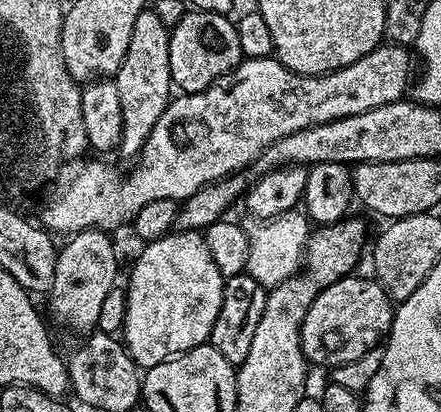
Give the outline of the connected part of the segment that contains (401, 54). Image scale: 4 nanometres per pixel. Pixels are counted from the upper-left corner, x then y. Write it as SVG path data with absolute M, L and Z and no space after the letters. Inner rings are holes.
M380 45L368 55L331 71L327 75L302 75L290 71L274 57L266 59L244 58L243 62L230 75L212 83L211 86L192 95L179 93L167 104L165 113L157 117L149 141L145 141L143 150L137 156L135 168L127 176L118 175L107 163L98 163L95 159L80 157L59 168L53 180L53 186L46 192L43 204L39 207L38 222L56 236L70 237L77 231L106 231L115 233L122 223L130 224L139 210L149 201L169 197L182 201L197 193L205 185L215 183L226 175L233 175L250 168L256 157L273 141L289 137L301 129L316 127L329 121L353 117L381 105L400 102L412 86L411 57L412 52L403 45Z

